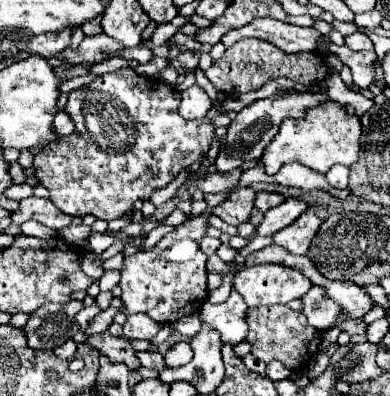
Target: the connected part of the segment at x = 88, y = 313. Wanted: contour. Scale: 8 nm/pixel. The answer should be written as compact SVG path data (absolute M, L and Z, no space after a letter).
M91 305L89 307L84 307L80 312L78 312L75 319L79 324L80 331L85 331L87 321L89 321L89 319L93 319L100 311L101 309L99 306Z

